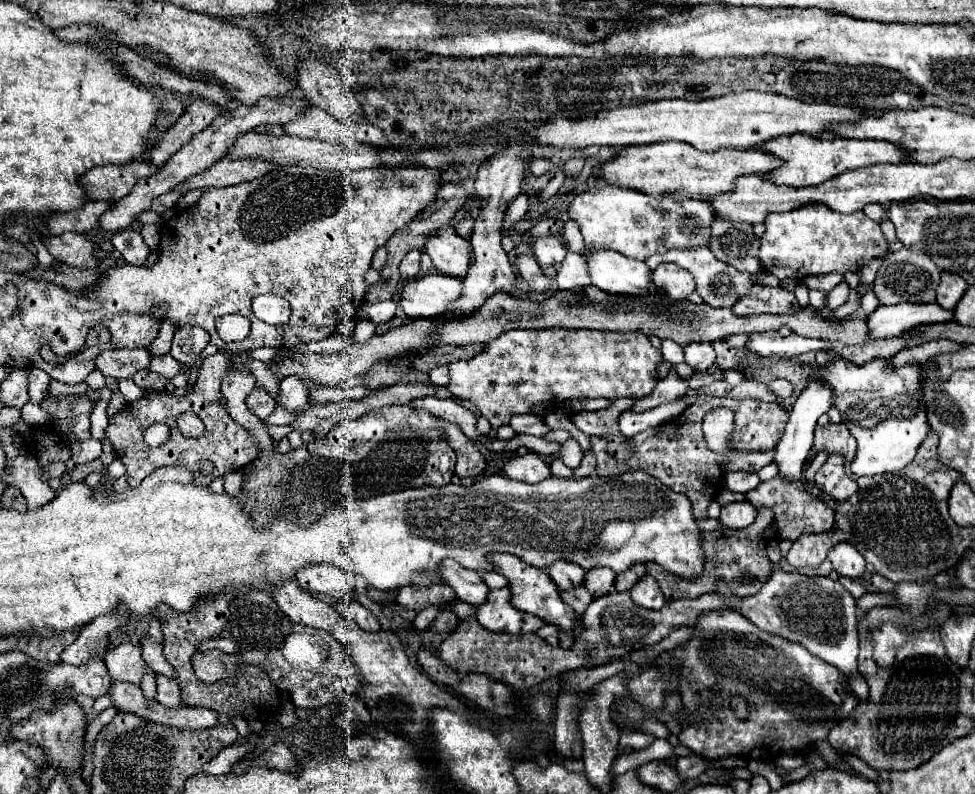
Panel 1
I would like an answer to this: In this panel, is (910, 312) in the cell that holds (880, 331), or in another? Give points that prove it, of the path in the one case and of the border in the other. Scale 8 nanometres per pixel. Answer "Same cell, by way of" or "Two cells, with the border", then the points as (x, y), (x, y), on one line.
Same cell, by way of (895, 323)

